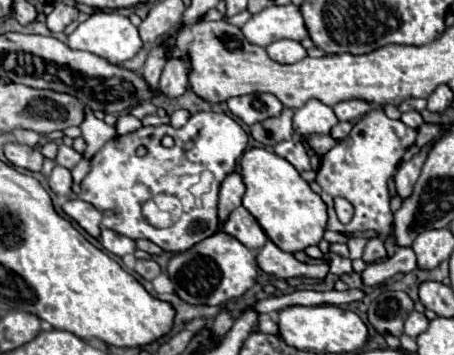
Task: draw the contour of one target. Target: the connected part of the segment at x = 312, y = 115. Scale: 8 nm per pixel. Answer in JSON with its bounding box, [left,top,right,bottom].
[292,99,338,155]

